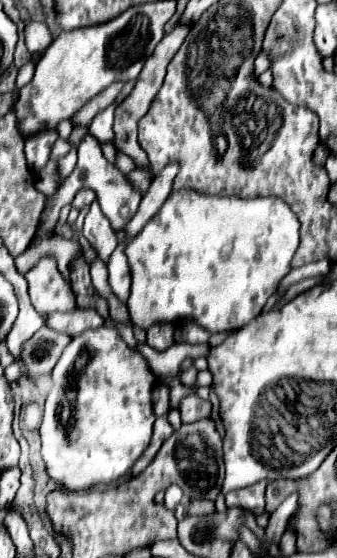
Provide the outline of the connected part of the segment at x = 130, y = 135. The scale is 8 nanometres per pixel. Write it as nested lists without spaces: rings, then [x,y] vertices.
[[[179,23],[171,33],[167,33],[167,35],[161,39],[161,43],[155,47],[155,53],[151,53],[151,57],[145,61],[143,73],[139,73],[135,89],[133,89],[131,95],[129,95],[129,97],[127,97],[117,109],[115,109],[115,127],[113,127],[113,131],[115,131],[115,139],[117,139],[115,145],[117,145],[125,155],[129,155],[129,157],[137,163],[139,169],[147,169],[147,171],[151,171],[151,165],[149,165],[147,153],[145,153],[145,151],[139,147],[139,143],[137,143],[137,123],[139,123],[139,119],[149,111],[151,101],[153,101],[155,95],[159,93],[159,89],[161,89],[161,85],[163,85],[163,79],[165,79],[165,69],[167,69],[169,61],[173,59],[173,55],[179,51],[179,47],[181,47],[181,43],[185,41],[189,29],[191,29],[191,23]]]

